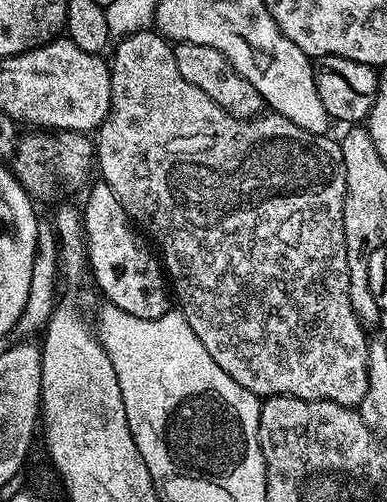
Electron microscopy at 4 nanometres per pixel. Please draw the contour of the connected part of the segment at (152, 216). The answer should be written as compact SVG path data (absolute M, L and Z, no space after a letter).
M152 28L128 33L116 45L112 50L113 61L111 57L109 71L111 107L109 118L95 133L95 165L100 180L105 181L107 187L115 191L119 203L123 203L123 211L129 216L130 222L140 227L144 236L159 250L163 268L168 280L172 282L172 296L176 304L177 301L181 304L178 305L179 312L187 319L191 331L199 335L199 343L207 347L207 355L211 355L211 359L215 359L215 363L219 363L219 367L223 367L223 371L227 371L235 383L247 387L247 391L262 399L284 395L308 401L334 401L350 407L360 406L363 395L367 395L369 337L364 333L363 322L351 307L349 294L347 243L343 239L345 168L340 144L334 138L332 141L332 136L303 131L303 127L295 127L291 119L280 117L272 111L256 117L236 117L223 111L215 99L203 95L199 87L183 79L179 67L175 67L173 45Z

